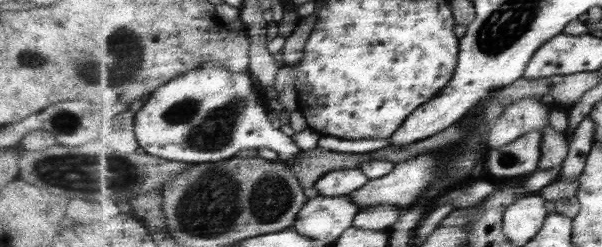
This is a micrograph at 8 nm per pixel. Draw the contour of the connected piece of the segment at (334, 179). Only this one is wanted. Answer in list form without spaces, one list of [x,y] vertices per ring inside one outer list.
[[[349,169],[325,174],[315,185],[320,196],[346,197],[348,194],[363,188],[370,177],[360,169]]]

